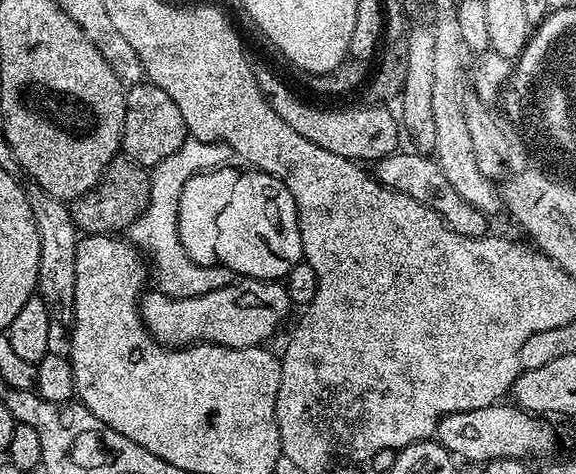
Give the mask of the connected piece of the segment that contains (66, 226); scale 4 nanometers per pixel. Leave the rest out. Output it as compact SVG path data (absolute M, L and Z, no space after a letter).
M27 181L24 186L26 199L32 208L36 228L40 236L40 272L37 293L44 300L50 318L62 322L62 306L74 306L70 290L76 292L76 248L80 241L80 231L70 214L70 206L63 199L44 192L35 182Z

